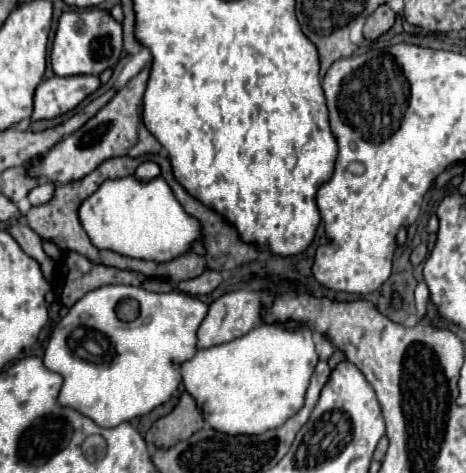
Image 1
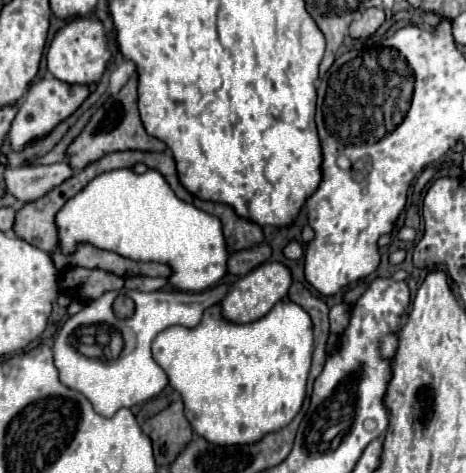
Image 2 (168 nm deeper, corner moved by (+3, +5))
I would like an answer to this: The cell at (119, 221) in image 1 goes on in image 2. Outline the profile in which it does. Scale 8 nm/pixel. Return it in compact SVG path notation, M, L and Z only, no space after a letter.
M116 169L94 177L58 211L56 225L64 253L72 253L78 243L92 243L134 261L168 263L178 271L178 283L172 285L182 291L204 291L226 275L228 251L220 219L180 201L154 169L142 175Z

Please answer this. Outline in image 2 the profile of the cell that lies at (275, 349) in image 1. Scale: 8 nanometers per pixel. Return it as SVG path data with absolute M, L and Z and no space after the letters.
M276 303L274 309L264 315L262 319L258 321L252 321L252 323L246 323L246 325L236 325L236 323L228 323L222 319L220 315L220 309L218 305L210 307L204 311L204 317L200 321L198 327L194 329L186 329L186 327L168 327L164 329L152 343L152 353L154 353L154 359L156 363L166 371L168 379L170 379L170 385L182 395L182 401L184 401L184 413L192 425L192 429L196 433L200 433L204 439L208 439L210 443L216 443L216 445L244 445L244 443L254 443L258 439L262 439L266 433L270 431L278 431L282 427L286 427L294 417L296 413L300 411L302 407L302 401L304 401L304 395L306 395L306 385L308 379L308 371L311 368L312 351L314 351L314 335L312 335L312 321L310 321L310 315L296 303Z

